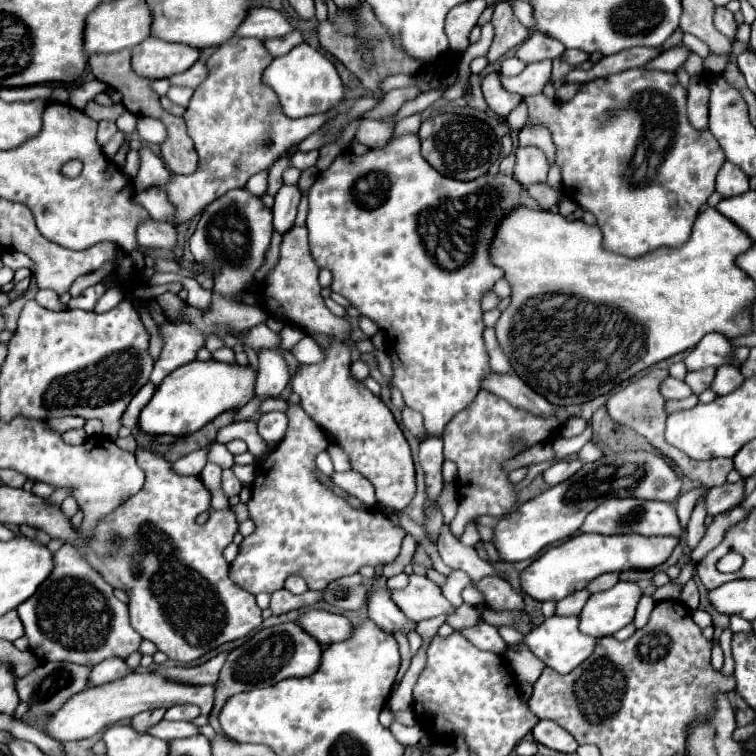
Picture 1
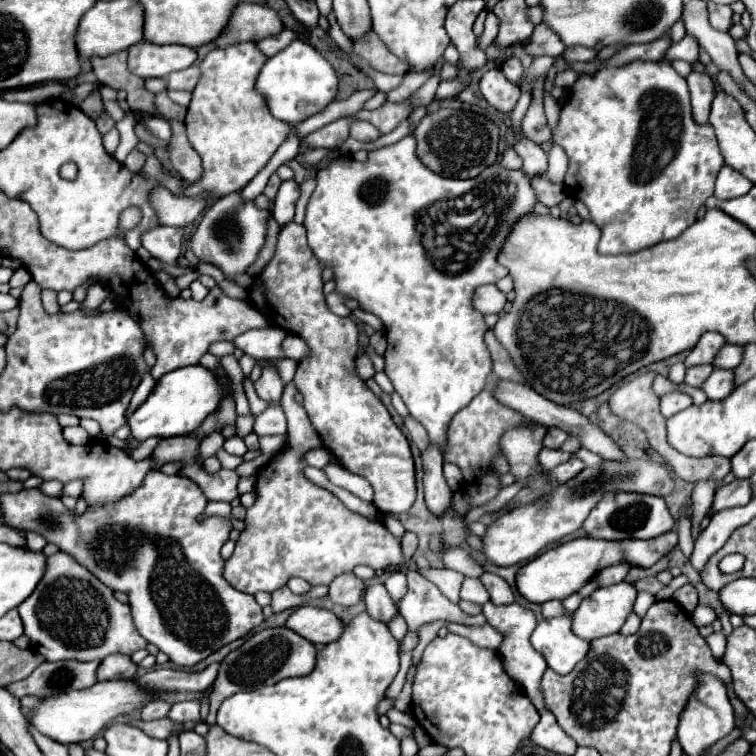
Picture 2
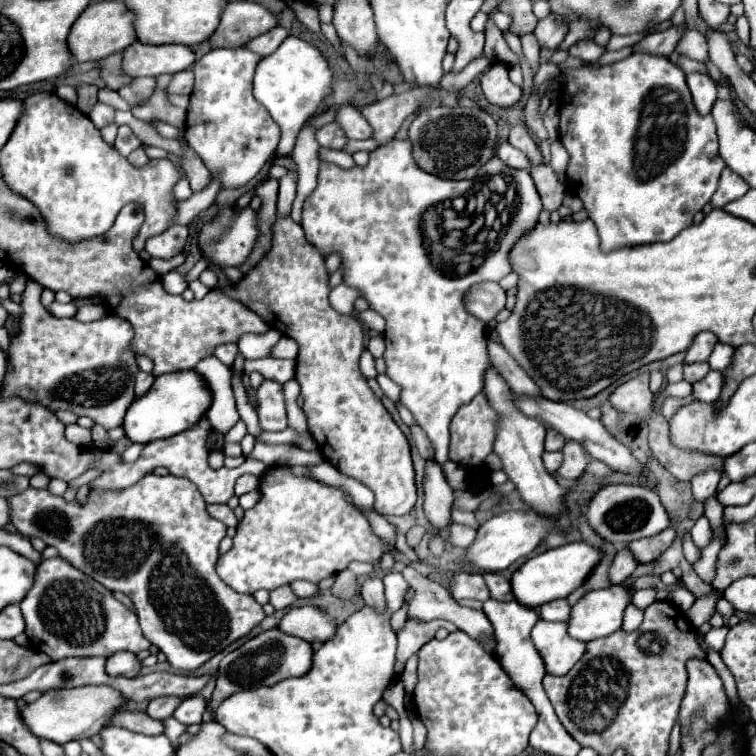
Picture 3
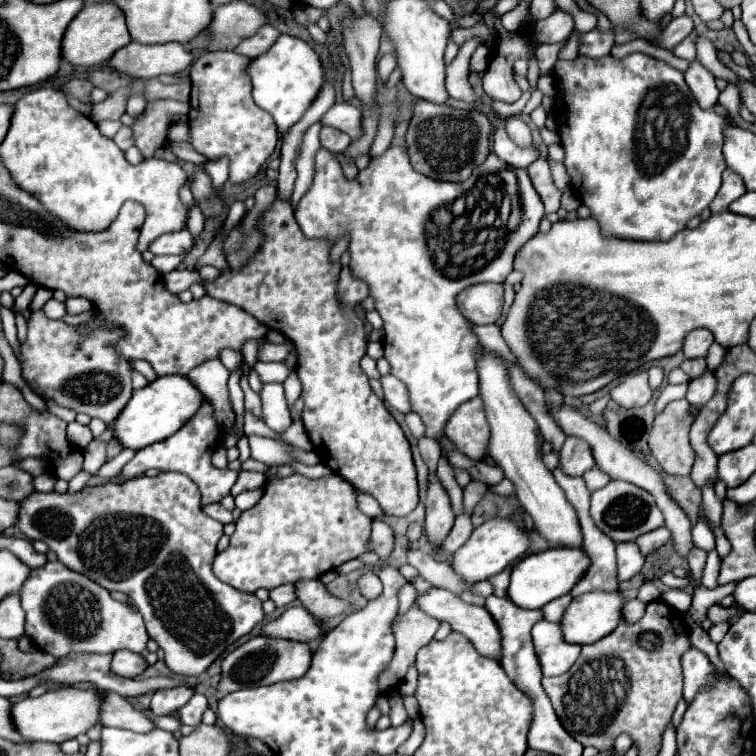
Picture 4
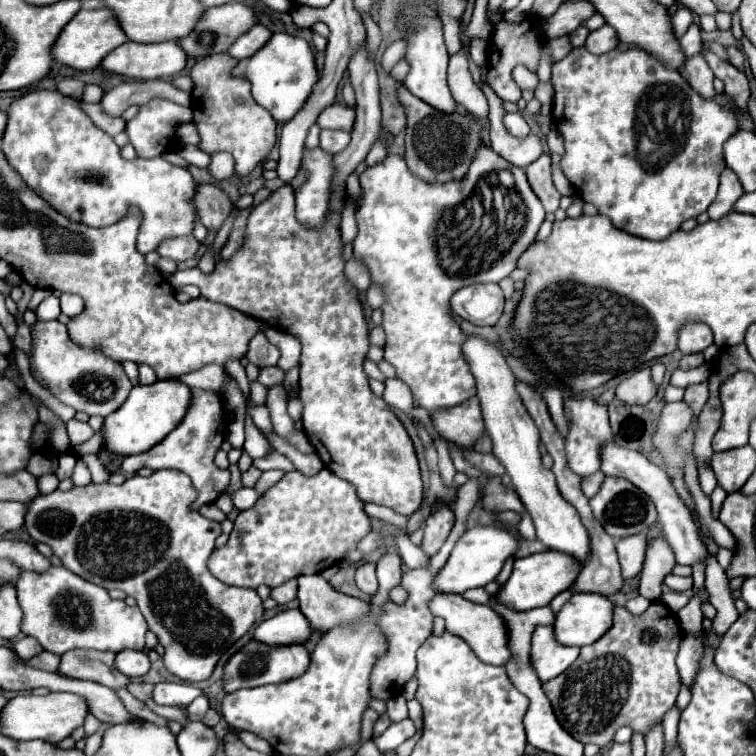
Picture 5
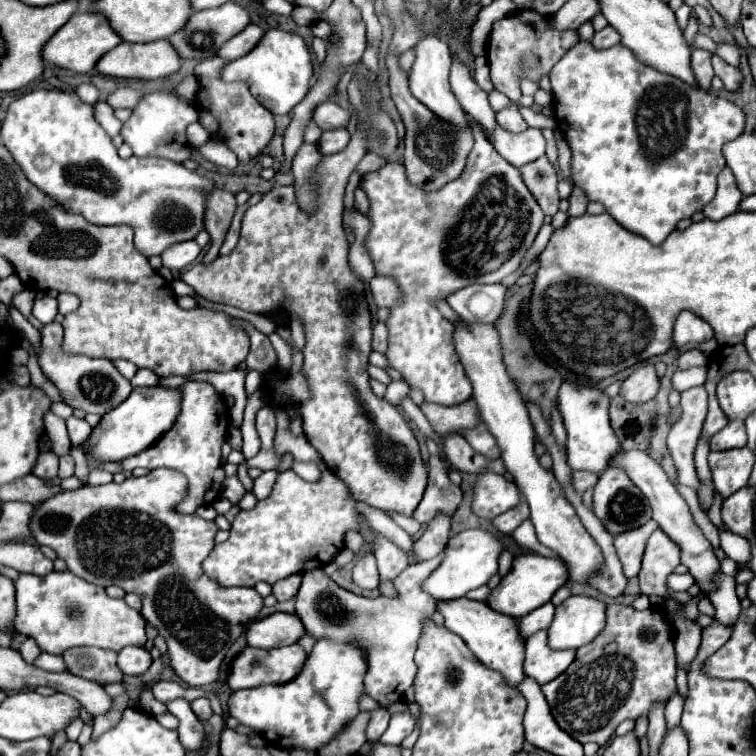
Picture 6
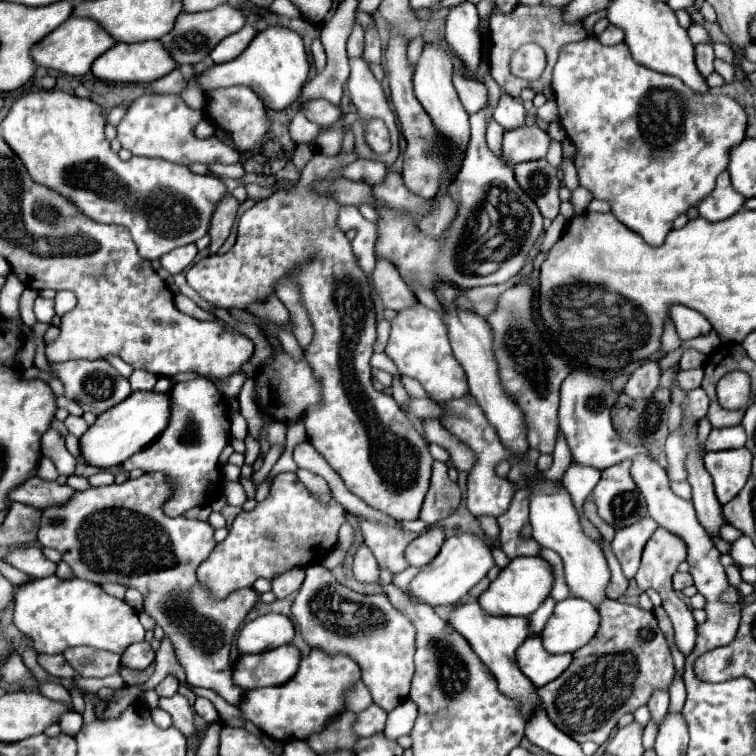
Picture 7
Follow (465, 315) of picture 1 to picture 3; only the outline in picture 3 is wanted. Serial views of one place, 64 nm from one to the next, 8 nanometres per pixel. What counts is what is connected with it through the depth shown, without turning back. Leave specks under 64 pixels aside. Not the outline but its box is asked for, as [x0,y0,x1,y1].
[302,140,542,464]

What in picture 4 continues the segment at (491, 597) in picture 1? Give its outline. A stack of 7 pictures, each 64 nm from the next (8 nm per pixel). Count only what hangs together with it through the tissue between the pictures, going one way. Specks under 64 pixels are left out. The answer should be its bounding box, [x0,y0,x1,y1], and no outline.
[488,566,510,598]

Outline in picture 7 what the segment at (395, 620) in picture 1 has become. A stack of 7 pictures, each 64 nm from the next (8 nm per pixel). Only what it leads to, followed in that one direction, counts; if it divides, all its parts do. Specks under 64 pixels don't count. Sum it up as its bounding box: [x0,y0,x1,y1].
[354,546,380,584]

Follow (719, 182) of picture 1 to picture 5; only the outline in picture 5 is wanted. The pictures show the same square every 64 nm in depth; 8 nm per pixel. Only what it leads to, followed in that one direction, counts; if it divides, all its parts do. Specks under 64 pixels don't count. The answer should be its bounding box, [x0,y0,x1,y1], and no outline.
[708,168,744,220]

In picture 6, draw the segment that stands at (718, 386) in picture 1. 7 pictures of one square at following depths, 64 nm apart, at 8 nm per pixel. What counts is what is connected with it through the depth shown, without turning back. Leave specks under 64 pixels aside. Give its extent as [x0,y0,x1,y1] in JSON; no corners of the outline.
[668,386,750,564]

